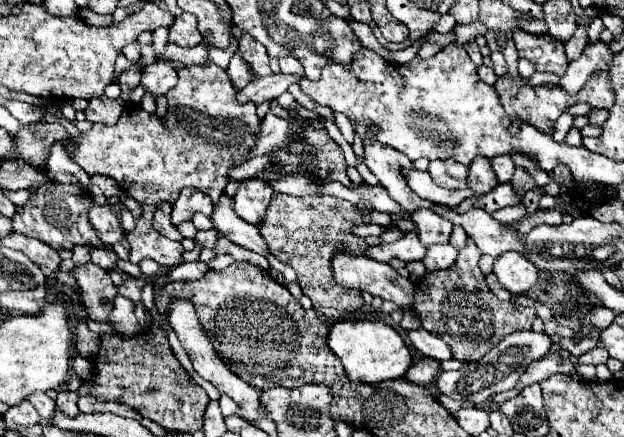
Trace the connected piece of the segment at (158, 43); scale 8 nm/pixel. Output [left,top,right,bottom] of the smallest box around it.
[152,27,168,59]

